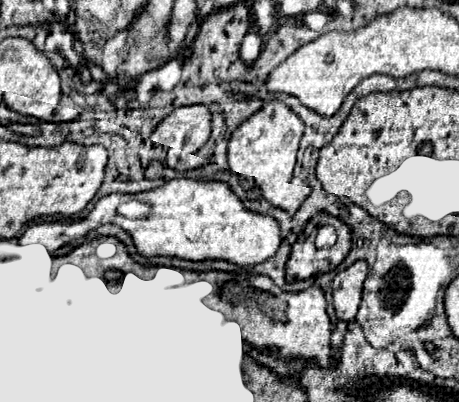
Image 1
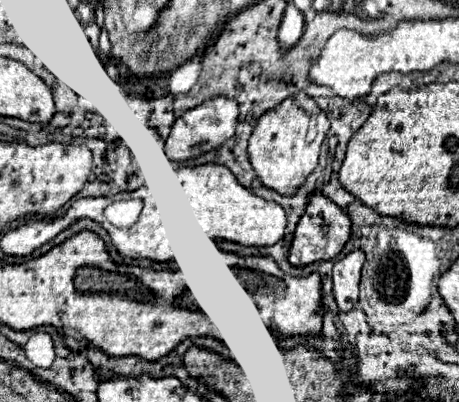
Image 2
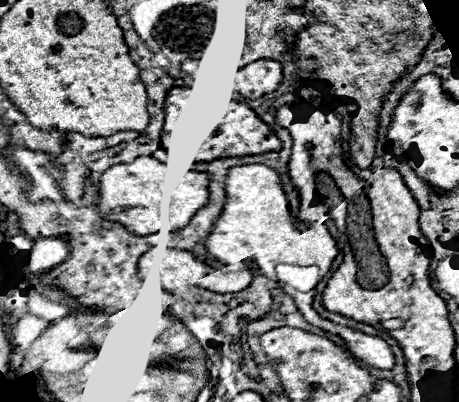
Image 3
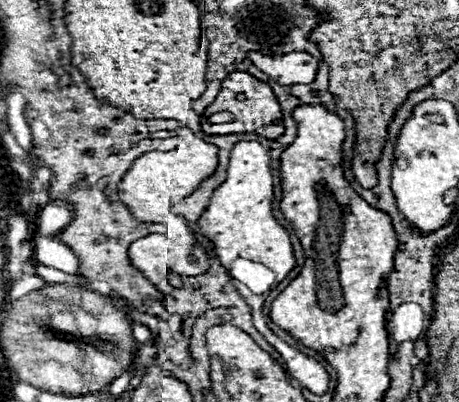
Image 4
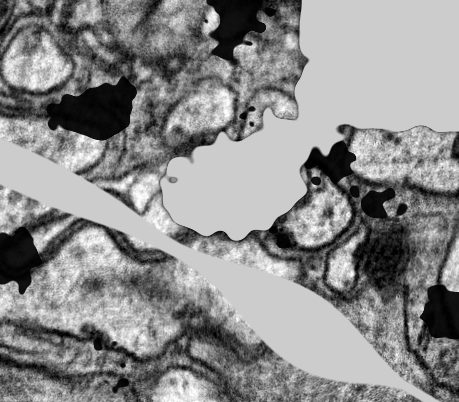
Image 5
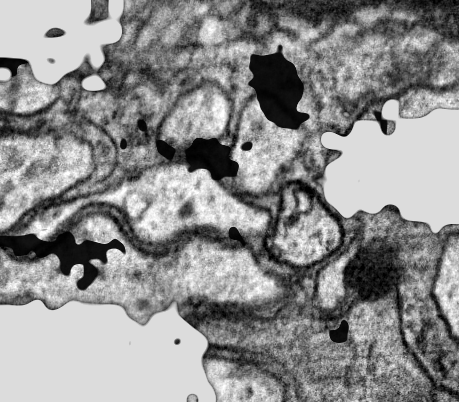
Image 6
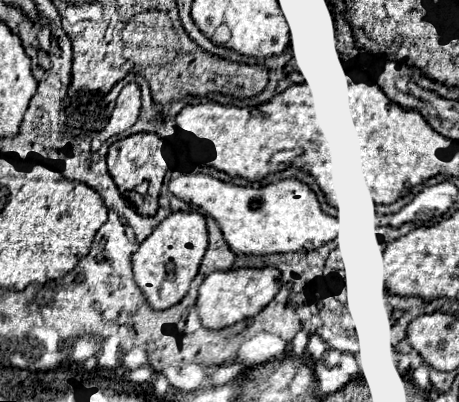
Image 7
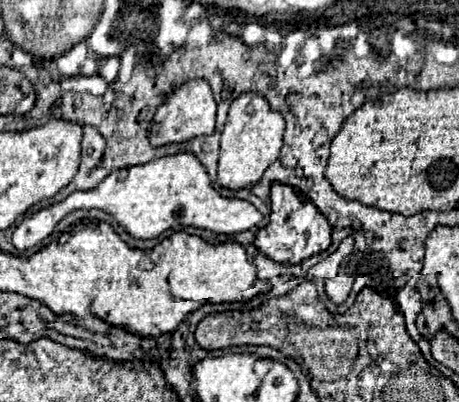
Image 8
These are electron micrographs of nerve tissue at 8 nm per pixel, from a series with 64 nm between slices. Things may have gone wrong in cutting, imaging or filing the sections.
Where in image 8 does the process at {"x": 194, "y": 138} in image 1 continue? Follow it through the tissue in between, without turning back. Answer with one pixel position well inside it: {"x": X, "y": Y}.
{"x": 191, "y": 112}

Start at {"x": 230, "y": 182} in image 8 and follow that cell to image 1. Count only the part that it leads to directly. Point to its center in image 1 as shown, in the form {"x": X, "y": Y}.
{"x": 261, "y": 154}

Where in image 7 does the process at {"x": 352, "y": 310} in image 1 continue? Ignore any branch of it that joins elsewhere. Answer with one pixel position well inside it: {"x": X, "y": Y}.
{"x": 125, "y": 114}

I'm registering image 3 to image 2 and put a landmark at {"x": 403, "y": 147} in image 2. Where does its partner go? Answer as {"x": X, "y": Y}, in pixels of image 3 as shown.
{"x": 81, "y": 87}

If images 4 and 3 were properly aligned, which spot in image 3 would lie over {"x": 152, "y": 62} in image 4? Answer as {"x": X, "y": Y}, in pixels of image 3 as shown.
{"x": 85, "y": 78}

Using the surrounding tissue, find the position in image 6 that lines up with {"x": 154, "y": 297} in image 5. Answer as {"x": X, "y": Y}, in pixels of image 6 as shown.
{"x": 157, "y": 291}

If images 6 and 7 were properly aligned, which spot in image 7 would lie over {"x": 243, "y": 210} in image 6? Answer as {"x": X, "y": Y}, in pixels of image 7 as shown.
{"x": 195, "y": 195}

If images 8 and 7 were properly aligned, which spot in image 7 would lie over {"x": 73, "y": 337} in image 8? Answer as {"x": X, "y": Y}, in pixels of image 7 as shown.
{"x": 422, "y": 90}

